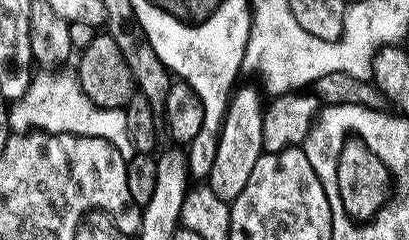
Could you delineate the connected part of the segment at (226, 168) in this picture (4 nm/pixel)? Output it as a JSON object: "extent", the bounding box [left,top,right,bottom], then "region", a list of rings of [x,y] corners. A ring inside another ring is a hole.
{"extent":[207,85,263,204],"region":[[[256,85],[241,86],[234,89],[229,106],[225,110],[225,120],[221,123],[221,134],[217,138],[217,151],[215,152],[215,164],[211,164],[211,172],[207,179],[207,185],[219,200],[232,204],[243,192],[247,179],[255,169],[255,160],[263,153],[263,94]]]}

